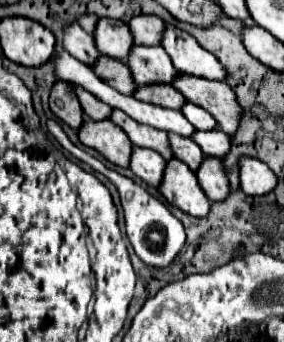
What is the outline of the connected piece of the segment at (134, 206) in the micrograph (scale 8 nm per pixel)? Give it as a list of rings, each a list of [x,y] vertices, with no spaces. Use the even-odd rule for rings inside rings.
[[[49,118],[47,120],[47,128],[48,131],[56,137],[56,141],[58,141],[70,155],[74,155],[76,159],[84,161],[86,165],[90,165],[94,171],[102,173],[104,177],[108,177],[108,179],[116,185],[116,189],[118,189],[118,193],[120,193],[120,199],[122,199],[122,207],[124,207],[126,233],[128,233],[128,239],[130,239],[130,243],[132,243],[136,255],[138,255],[146,265],[150,265],[150,267],[168,267],[168,265],[174,261],[174,257],[178,255],[178,251],[182,249],[184,241],[186,241],[182,223],[166,209],[166,205],[162,205],[156,197],[152,197],[150,193],[146,193],[146,189],[142,189],[140,185],[136,185],[136,183],[130,181],[128,177],[124,177],[124,175],[120,175],[120,173],[108,169],[102,161],[98,161],[96,157],[92,157],[92,155],[86,153],[84,149],[76,147],[76,145],[68,139],[68,135],[64,133],[64,129],[62,129],[55,118]]]

